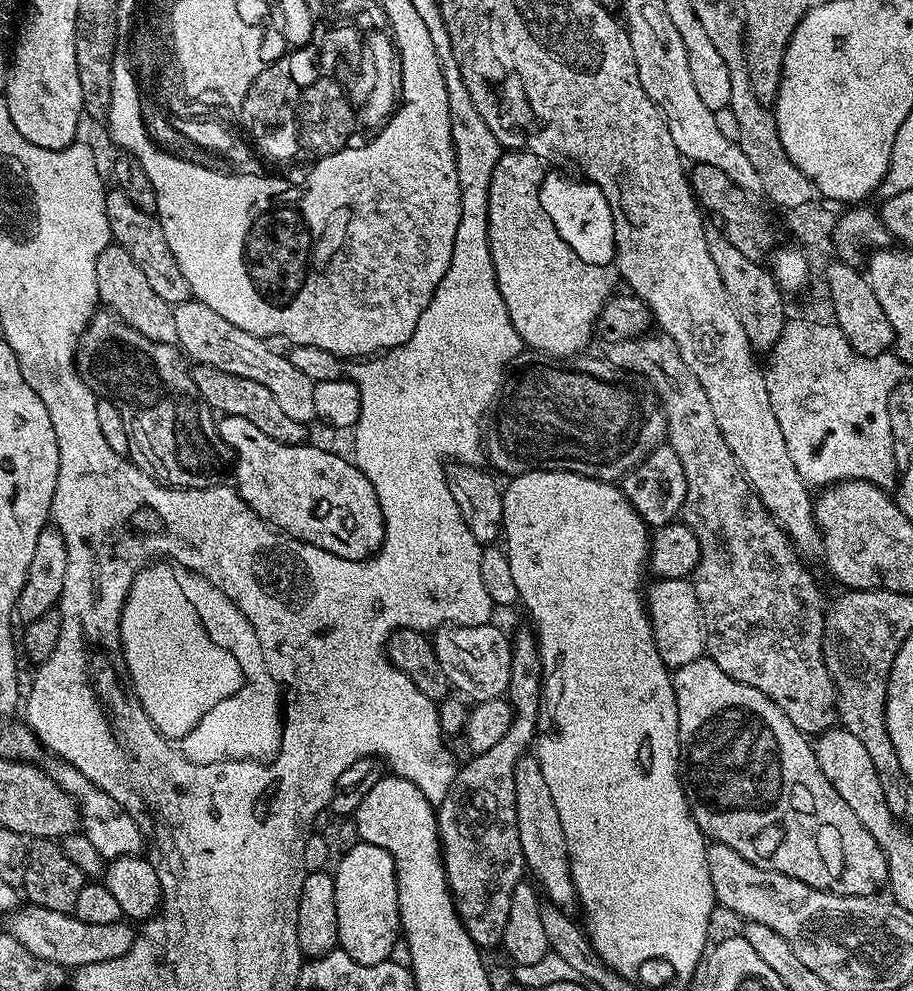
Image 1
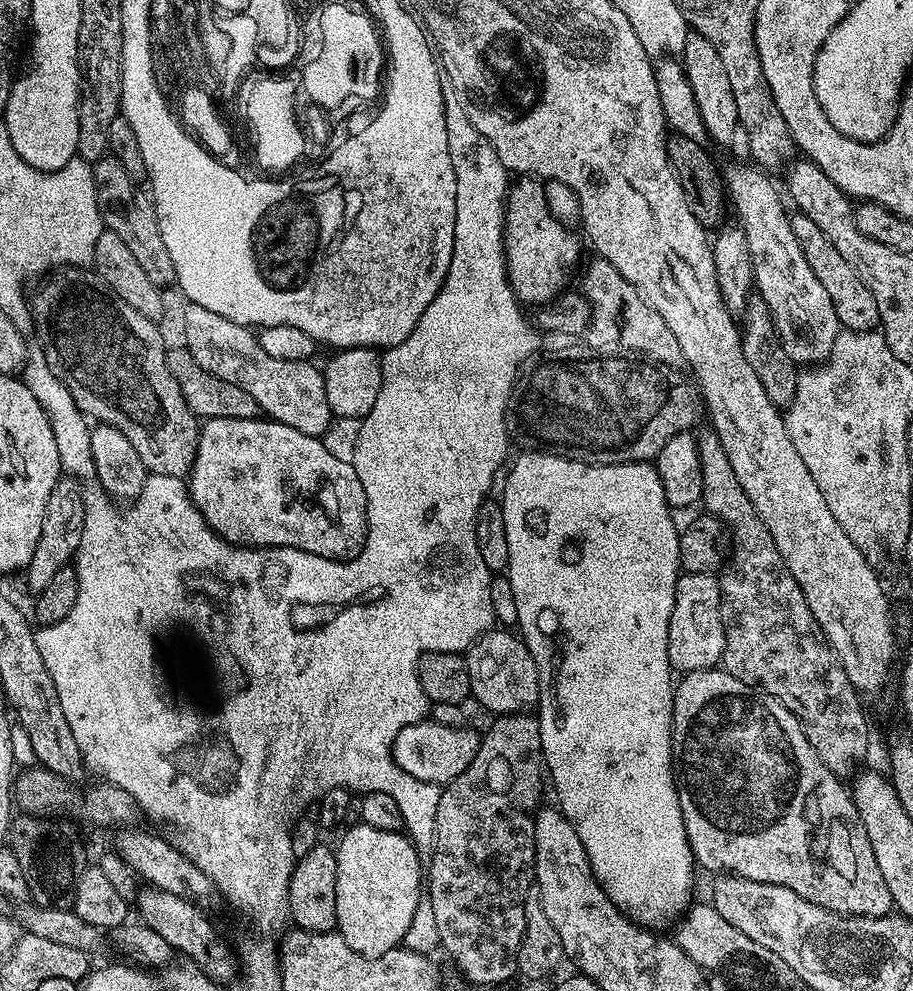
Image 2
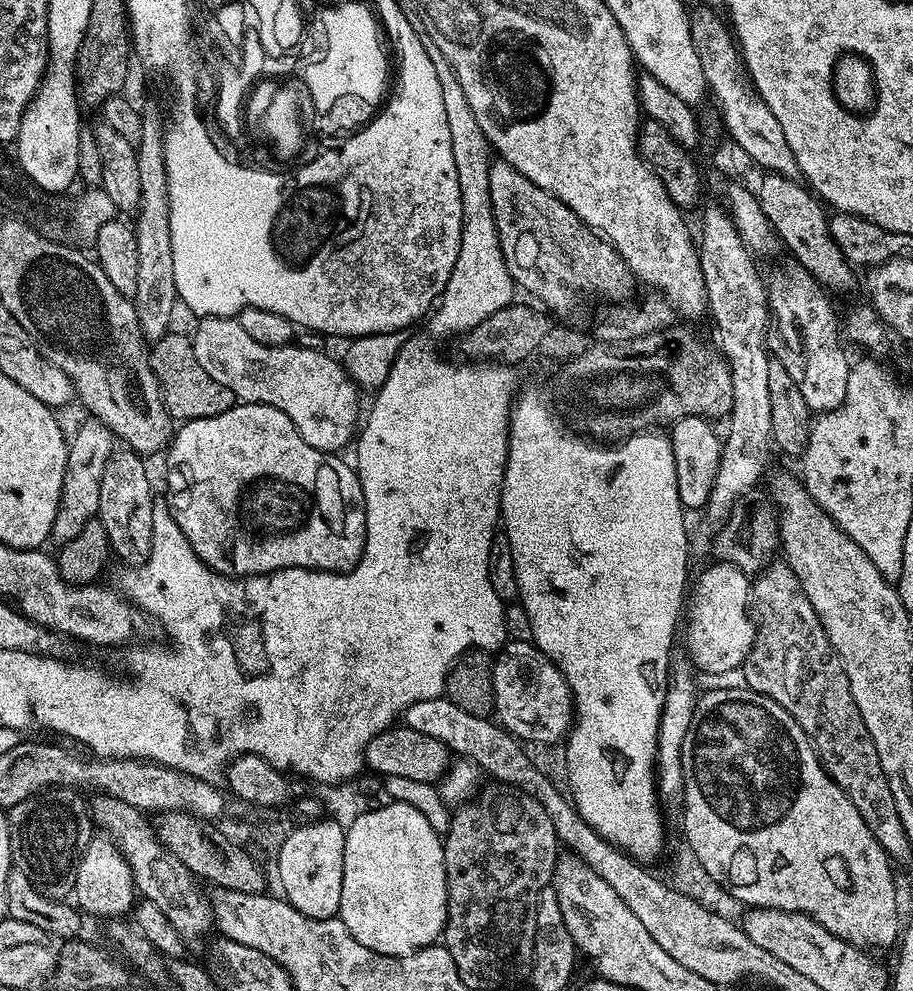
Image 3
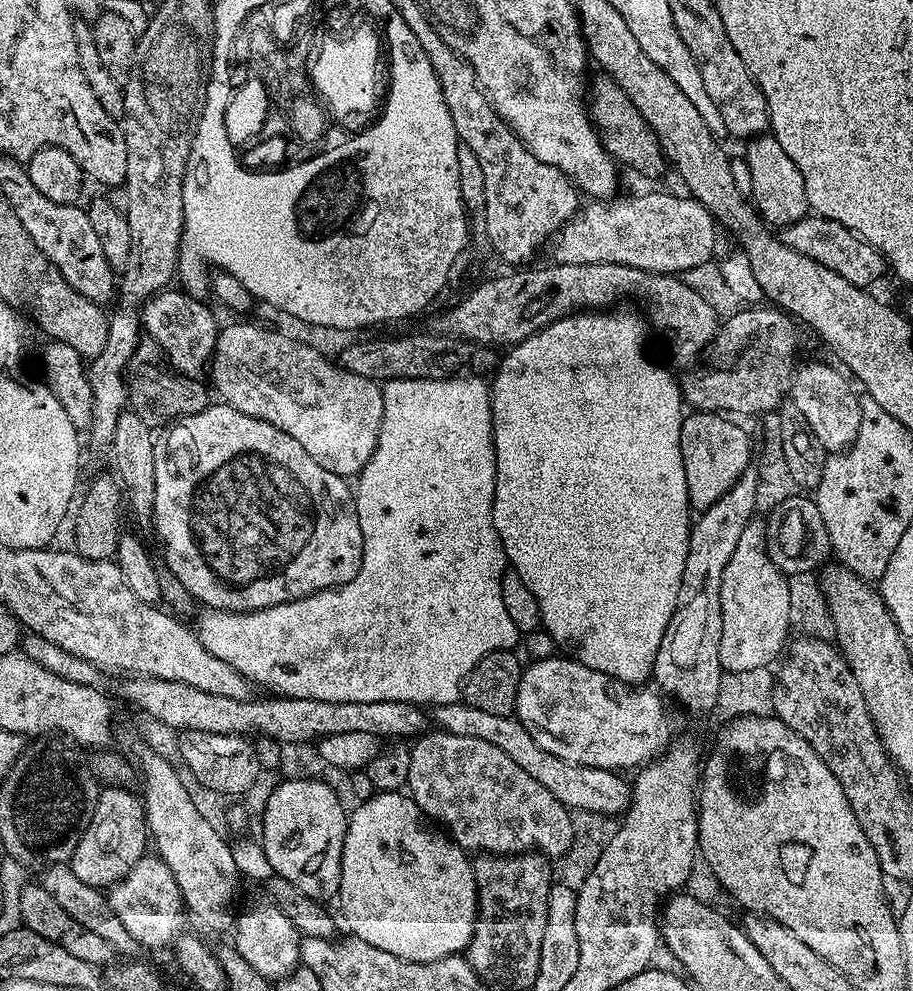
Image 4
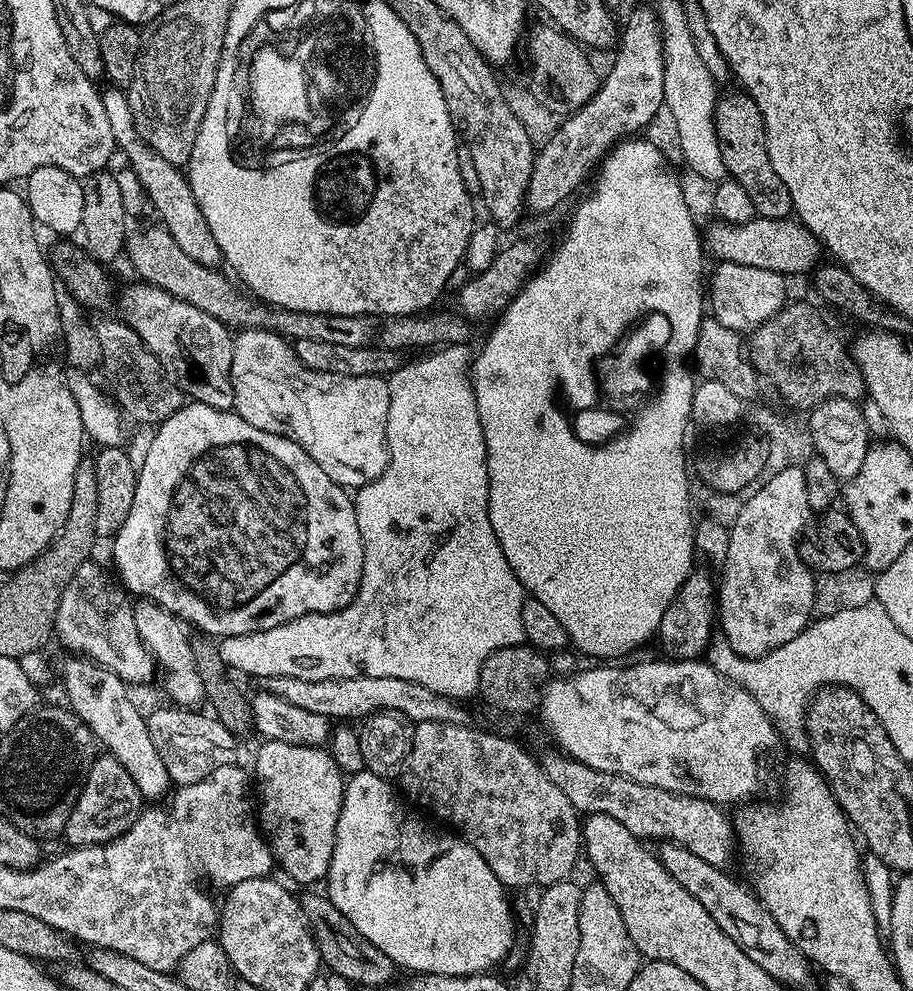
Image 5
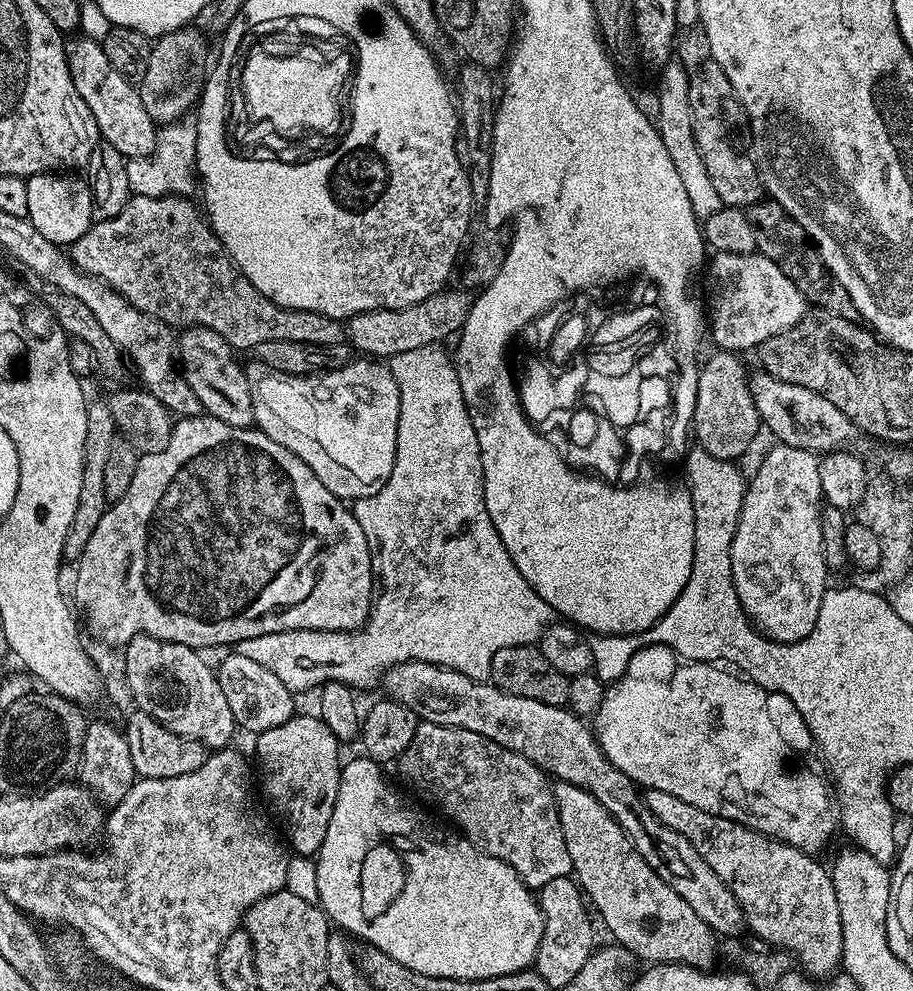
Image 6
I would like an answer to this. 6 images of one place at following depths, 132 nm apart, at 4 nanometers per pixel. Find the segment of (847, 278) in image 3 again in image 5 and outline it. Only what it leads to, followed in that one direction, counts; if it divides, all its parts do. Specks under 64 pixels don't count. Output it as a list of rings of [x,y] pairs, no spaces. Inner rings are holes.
[[[735,90],[719,97],[716,101],[716,133],[722,150],[722,162],[726,162],[728,176],[735,178],[737,182],[750,194],[750,202],[754,202],[754,210],[760,218],[788,218],[793,215],[790,190],[782,186],[782,178],[774,174],[774,166],[770,164],[770,154],[766,150],[766,134],[762,114],[758,106],[748,97],[747,92]]]

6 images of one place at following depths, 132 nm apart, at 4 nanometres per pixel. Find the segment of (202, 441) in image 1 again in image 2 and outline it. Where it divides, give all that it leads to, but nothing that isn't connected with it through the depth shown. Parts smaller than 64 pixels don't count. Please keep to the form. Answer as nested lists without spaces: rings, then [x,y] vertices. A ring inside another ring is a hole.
[[[87,267],[62,268],[45,280],[48,281],[36,293],[31,293],[30,311],[34,333],[40,339],[39,347],[52,373],[70,390],[81,412],[93,421],[113,424],[130,438],[149,473],[187,477],[198,450],[201,421],[190,410],[186,398],[182,398],[174,374],[170,374],[166,343],[156,329],[157,321],[138,314],[130,302],[118,298],[106,281]]]

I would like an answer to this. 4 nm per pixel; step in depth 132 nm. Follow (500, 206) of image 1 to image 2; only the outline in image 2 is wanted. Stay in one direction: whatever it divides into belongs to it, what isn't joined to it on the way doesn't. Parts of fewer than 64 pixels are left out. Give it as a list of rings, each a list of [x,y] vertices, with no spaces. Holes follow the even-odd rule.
[[[520,178],[517,181],[517,184],[515,181],[509,187],[508,198],[504,201],[504,257],[508,267],[508,281],[516,292],[517,300],[525,305],[533,303],[532,305],[543,306],[565,291],[567,272],[575,266],[576,259],[580,256],[580,244],[568,233],[571,231],[550,214],[544,184],[536,178]]]

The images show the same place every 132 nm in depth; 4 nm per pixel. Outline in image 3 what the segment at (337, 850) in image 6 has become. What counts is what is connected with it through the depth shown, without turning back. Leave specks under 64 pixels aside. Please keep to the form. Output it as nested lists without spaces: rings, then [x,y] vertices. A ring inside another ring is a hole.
[[[387,803],[381,808],[369,807],[363,811],[344,833],[346,846],[338,919],[362,946],[383,956],[412,956],[418,950],[433,947],[444,931],[448,913],[444,846],[441,833],[436,832],[414,806]]]

